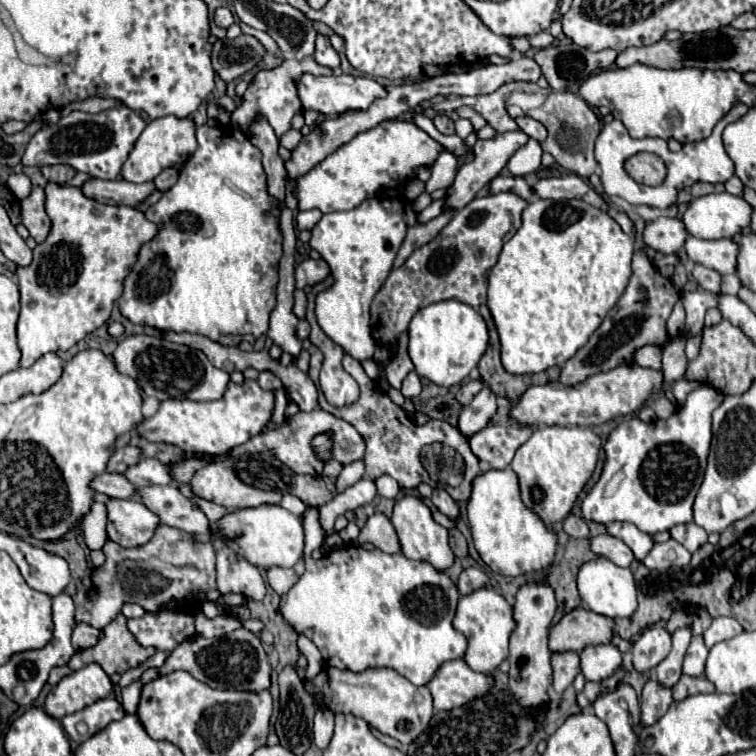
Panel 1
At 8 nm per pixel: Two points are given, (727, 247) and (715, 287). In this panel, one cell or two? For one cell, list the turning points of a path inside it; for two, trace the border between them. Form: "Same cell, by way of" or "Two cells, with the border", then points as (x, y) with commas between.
Two cells, with the border (691, 265), (700, 263), (701, 265), (705, 265), (705, 267), (708, 267), (709, 269), (714, 269), (715, 271), (718, 271), (722, 276)

